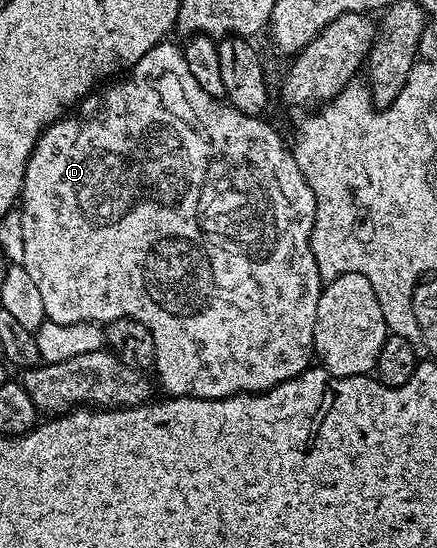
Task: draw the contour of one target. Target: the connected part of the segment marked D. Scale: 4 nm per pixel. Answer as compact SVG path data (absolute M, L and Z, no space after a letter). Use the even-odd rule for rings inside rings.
M163 41L156 44L135 67L130 68L125 77L119 78L111 87L103 86L86 96L78 104L73 113L67 114L50 127L38 139L38 144L34 146L32 157L26 166L26 181L22 185L20 196L20 210L22 213L22 224L24 233L22 234L22 245L20 248L21 266L26 268L28 277L32 277L32 282L40 289L40 297L44 301L44 313L51 323L63 323L72 325L73 323L97 323L105 325L111 323L113 319L135 319L140 321L140 325L148 325L148 333L152 333L152 341L156 345L156 357L154 358L153 370L158 371L158 379L162 382L165 394L170 397L181 397L190 395L194 399L227 399L233 395L249 395L260 391L271 391L276 385L284 381L294 379L298 375L303 375L311 366L314 354L314 330L316 329L316 305L320 305L320 297L324 280L320 277L316 257L312 253L310 238L312 237L312 225L316 217L316 201L312 197L310 187L306 184L304 173L298 170L298 163L294 160L294 152L284 140L278 136L278 131L270 123L265 123L265 118L248 113L240 113L231 107L229 103L212 98L204 89L200 89L200 84L196 82L196 77L192 77L192 69L188 69L188 61L184 61L184 53L179 44Z

